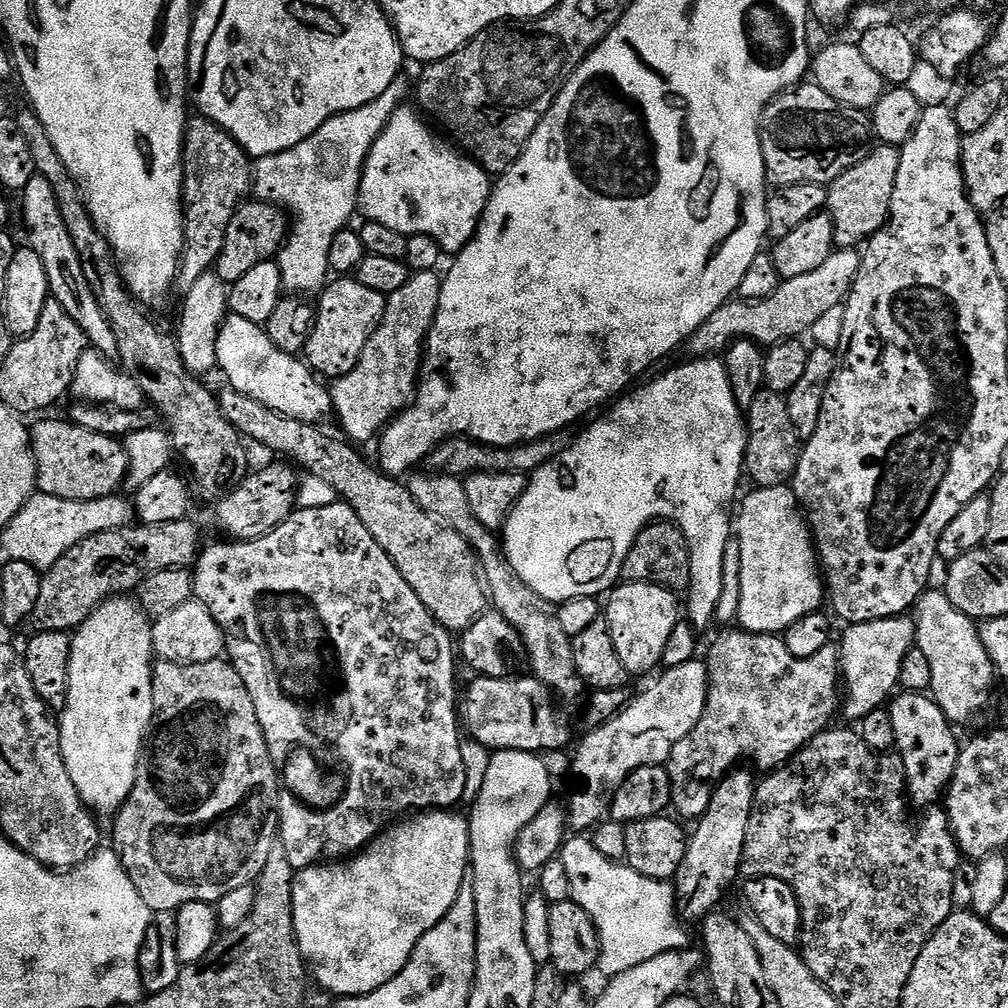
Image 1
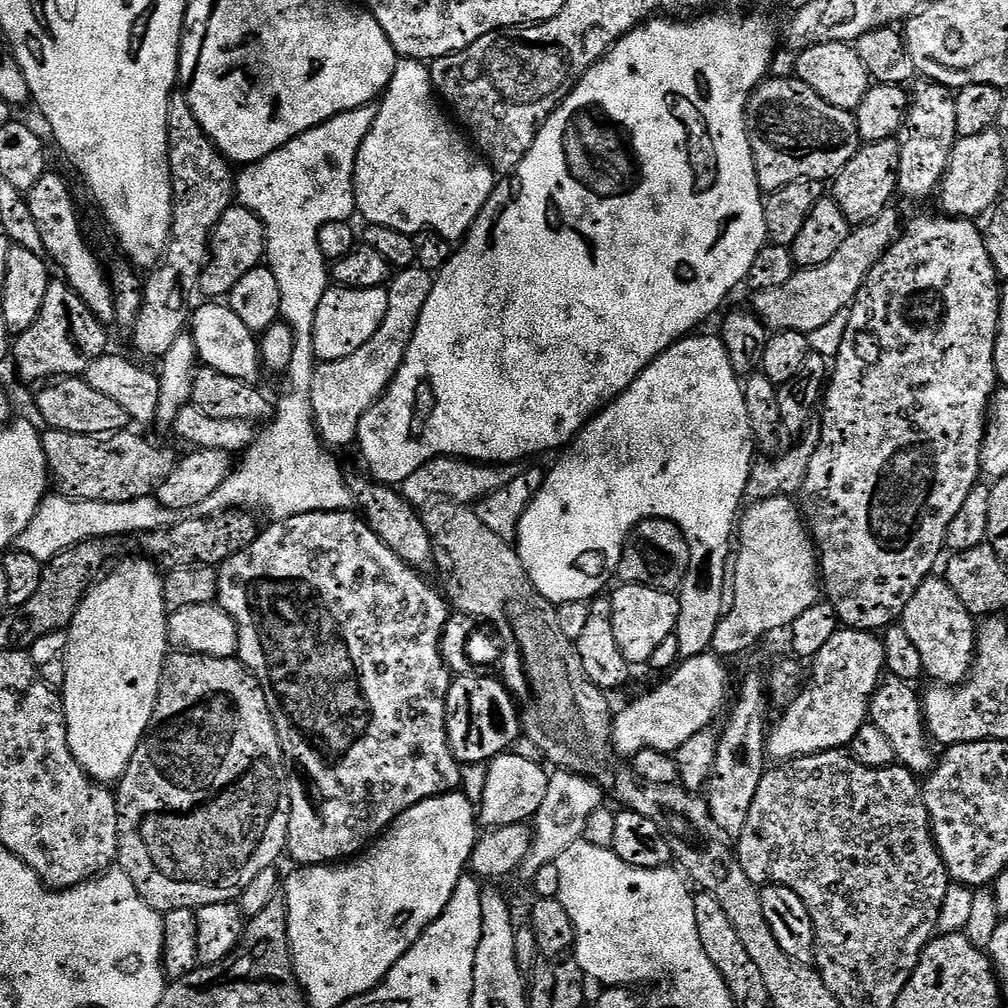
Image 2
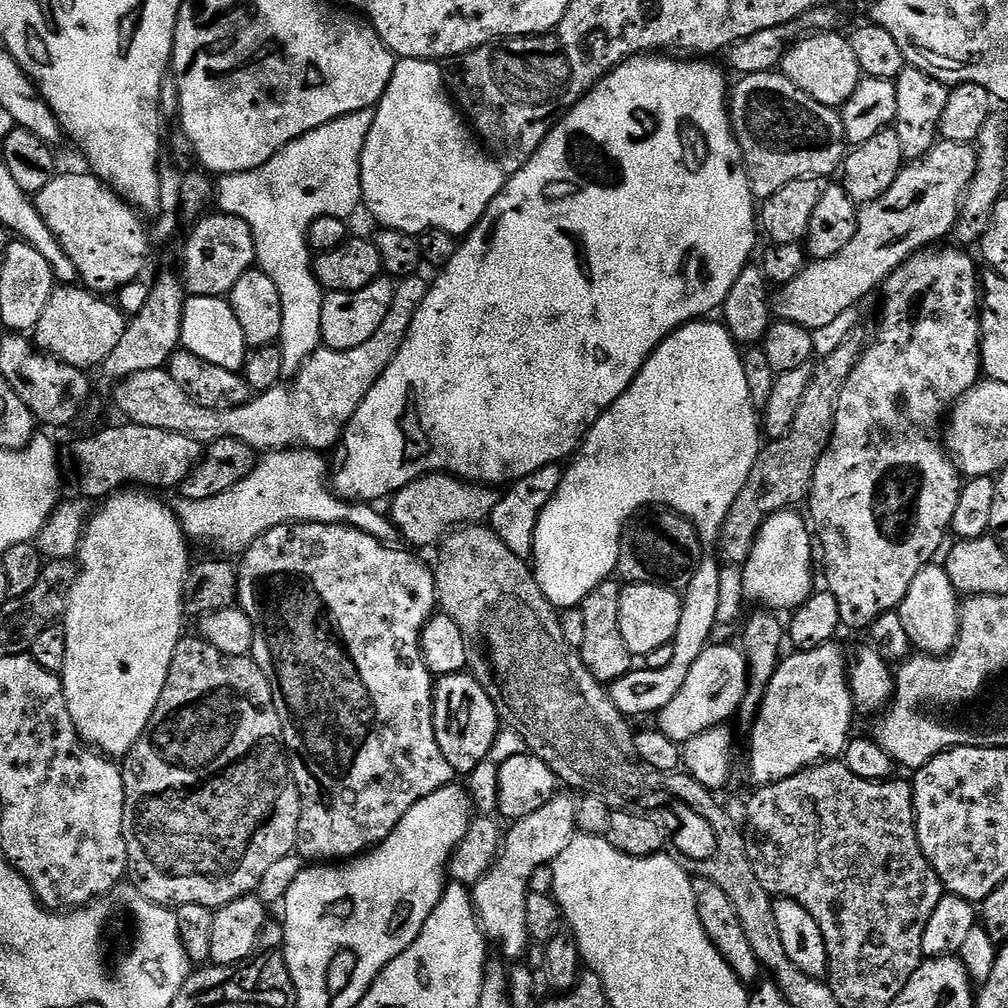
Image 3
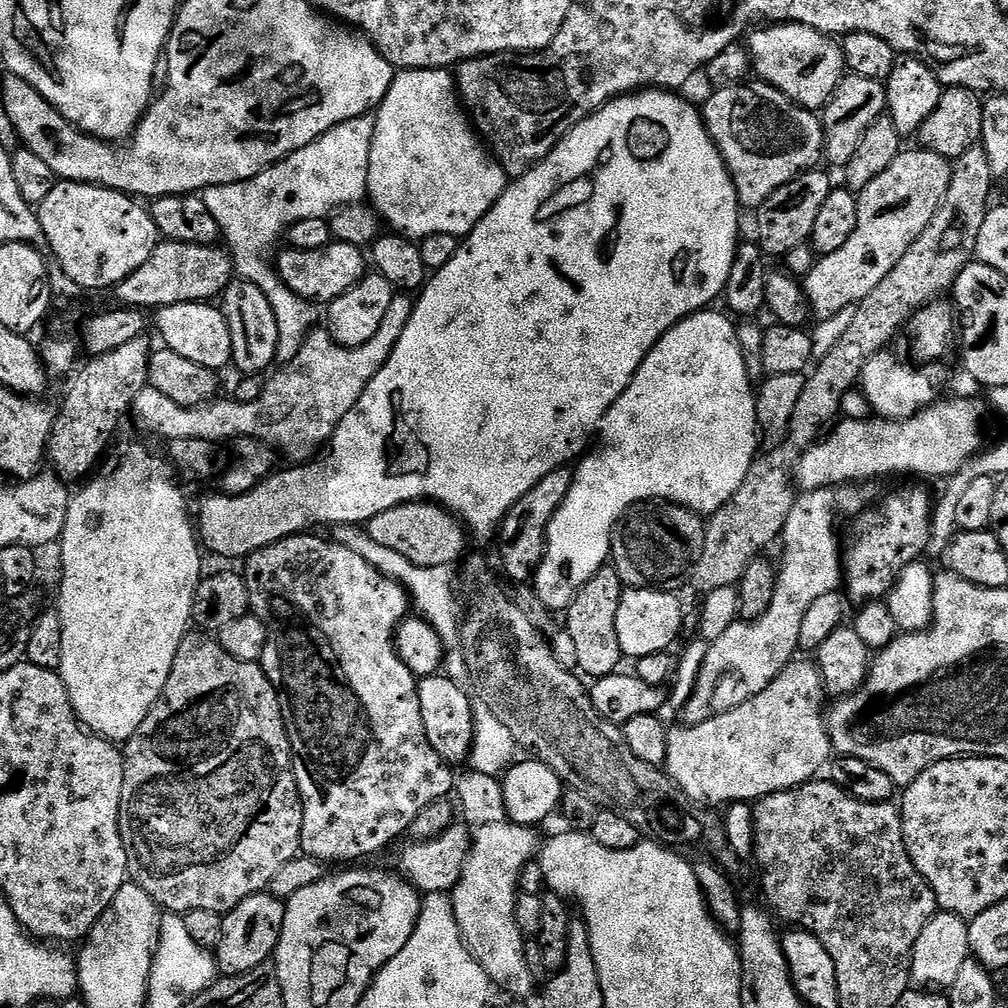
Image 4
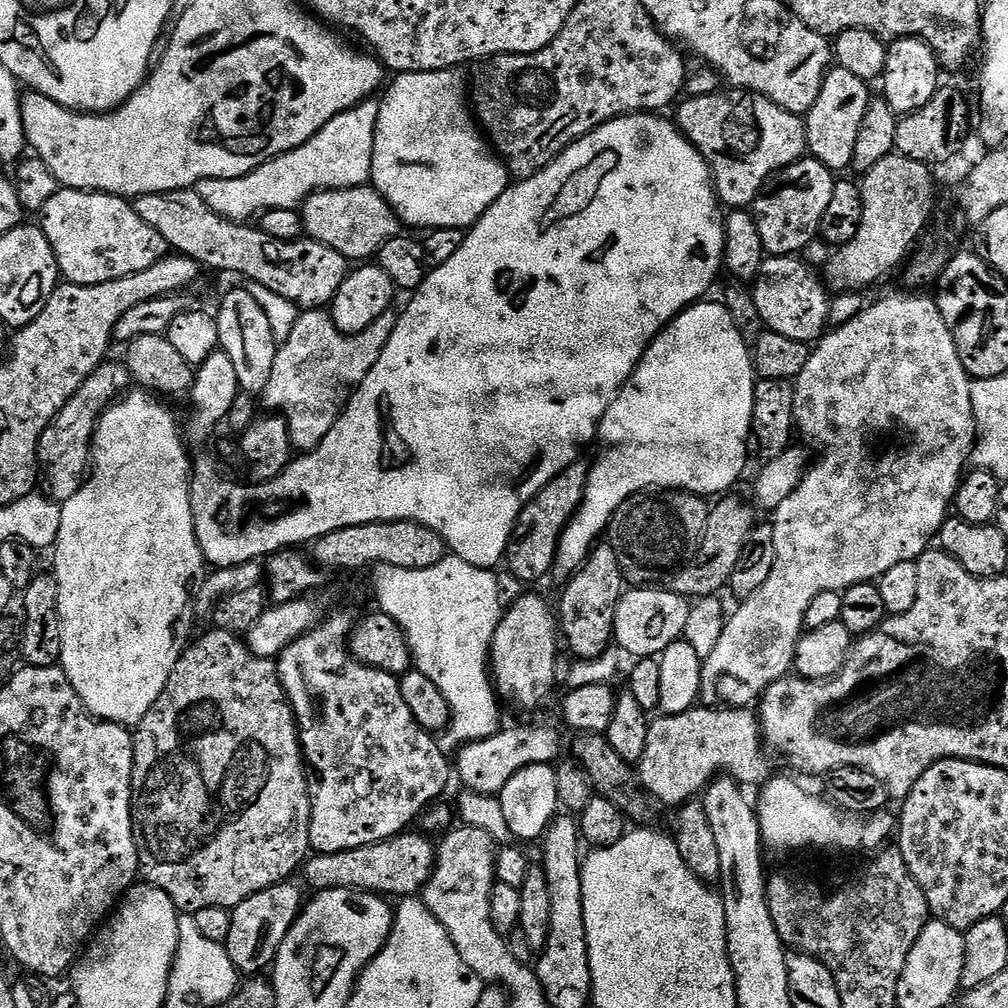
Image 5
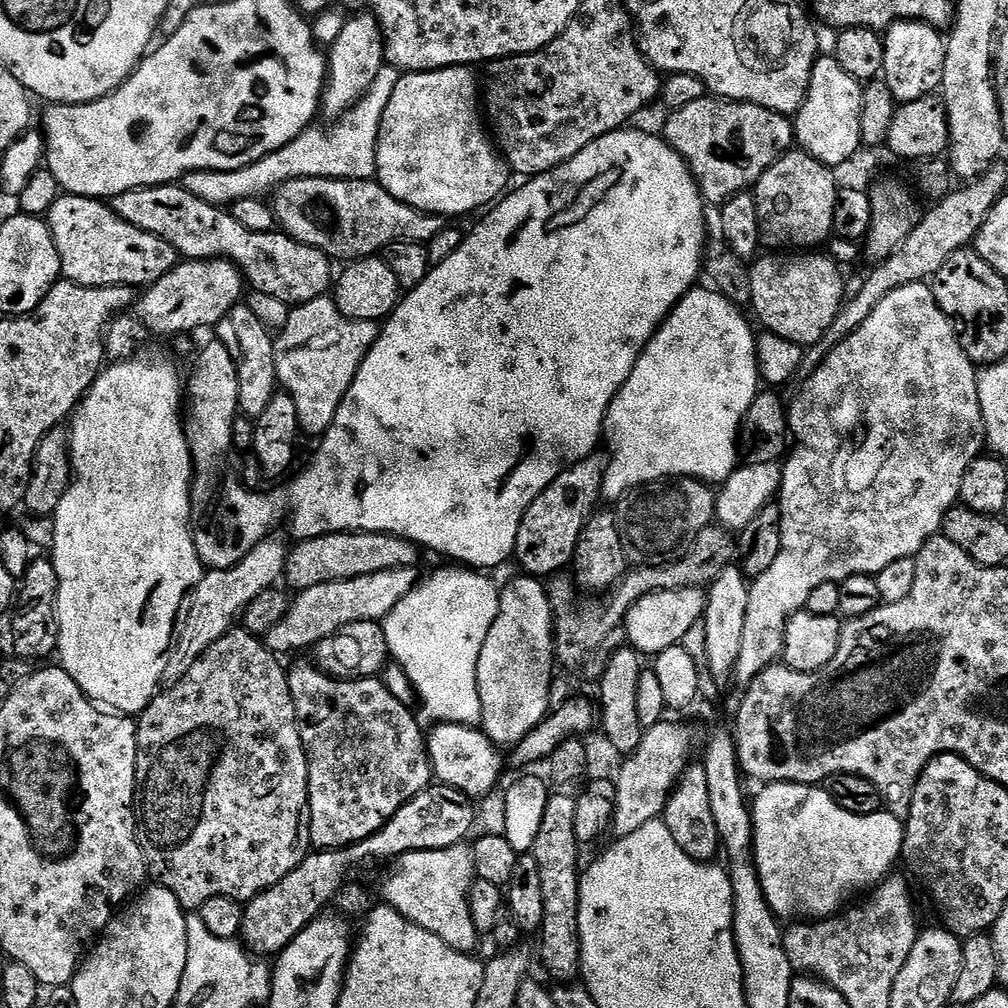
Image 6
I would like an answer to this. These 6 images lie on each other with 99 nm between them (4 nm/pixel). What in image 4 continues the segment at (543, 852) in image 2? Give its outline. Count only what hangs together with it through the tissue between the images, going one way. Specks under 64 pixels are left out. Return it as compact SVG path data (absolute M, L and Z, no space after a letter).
M509 819L477 827L472 832L472 845L468 848L464 868L460 871L460 880L450 893L454 918L458 922L458 930L462 934L465 946L480 963L482 970L486 970L489 981L512 996L528 996L538 988L538 981L531 973L530 964L526 962L525 934L518 930L516 925L516 897L520 886L520 874L525 864L533 863L542 844L542 840L536 837L536 832L535 827L513 824Z

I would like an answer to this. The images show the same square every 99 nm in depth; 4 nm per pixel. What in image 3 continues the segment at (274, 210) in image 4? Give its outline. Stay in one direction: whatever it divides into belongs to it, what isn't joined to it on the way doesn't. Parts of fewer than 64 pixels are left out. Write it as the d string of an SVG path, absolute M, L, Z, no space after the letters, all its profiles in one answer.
M370 108L346 114L290 142L270 162L254 170L219 177L219 211L242 218L250 226L256 239L259 271L265 272L270 282L278 286L278 298L282 298L282 334L278 347L285 377L296 377L322 344L322 306L326 293L316 280L308 231L318 218L333 216L344 220L356 207L361 207L362 150L375 117Z

